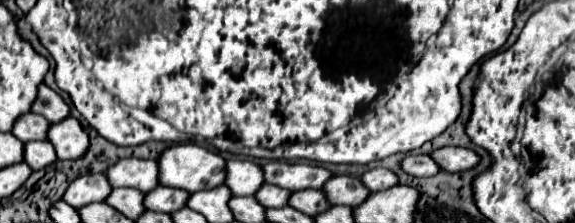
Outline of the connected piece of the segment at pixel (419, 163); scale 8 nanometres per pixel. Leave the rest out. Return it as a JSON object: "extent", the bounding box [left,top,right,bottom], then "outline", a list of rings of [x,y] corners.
{"extent":[399,155,441,177],"outline":[[[407,155],[399,165],[405,173],[413,177],[433,177],[441,171],[429,155]]]}

